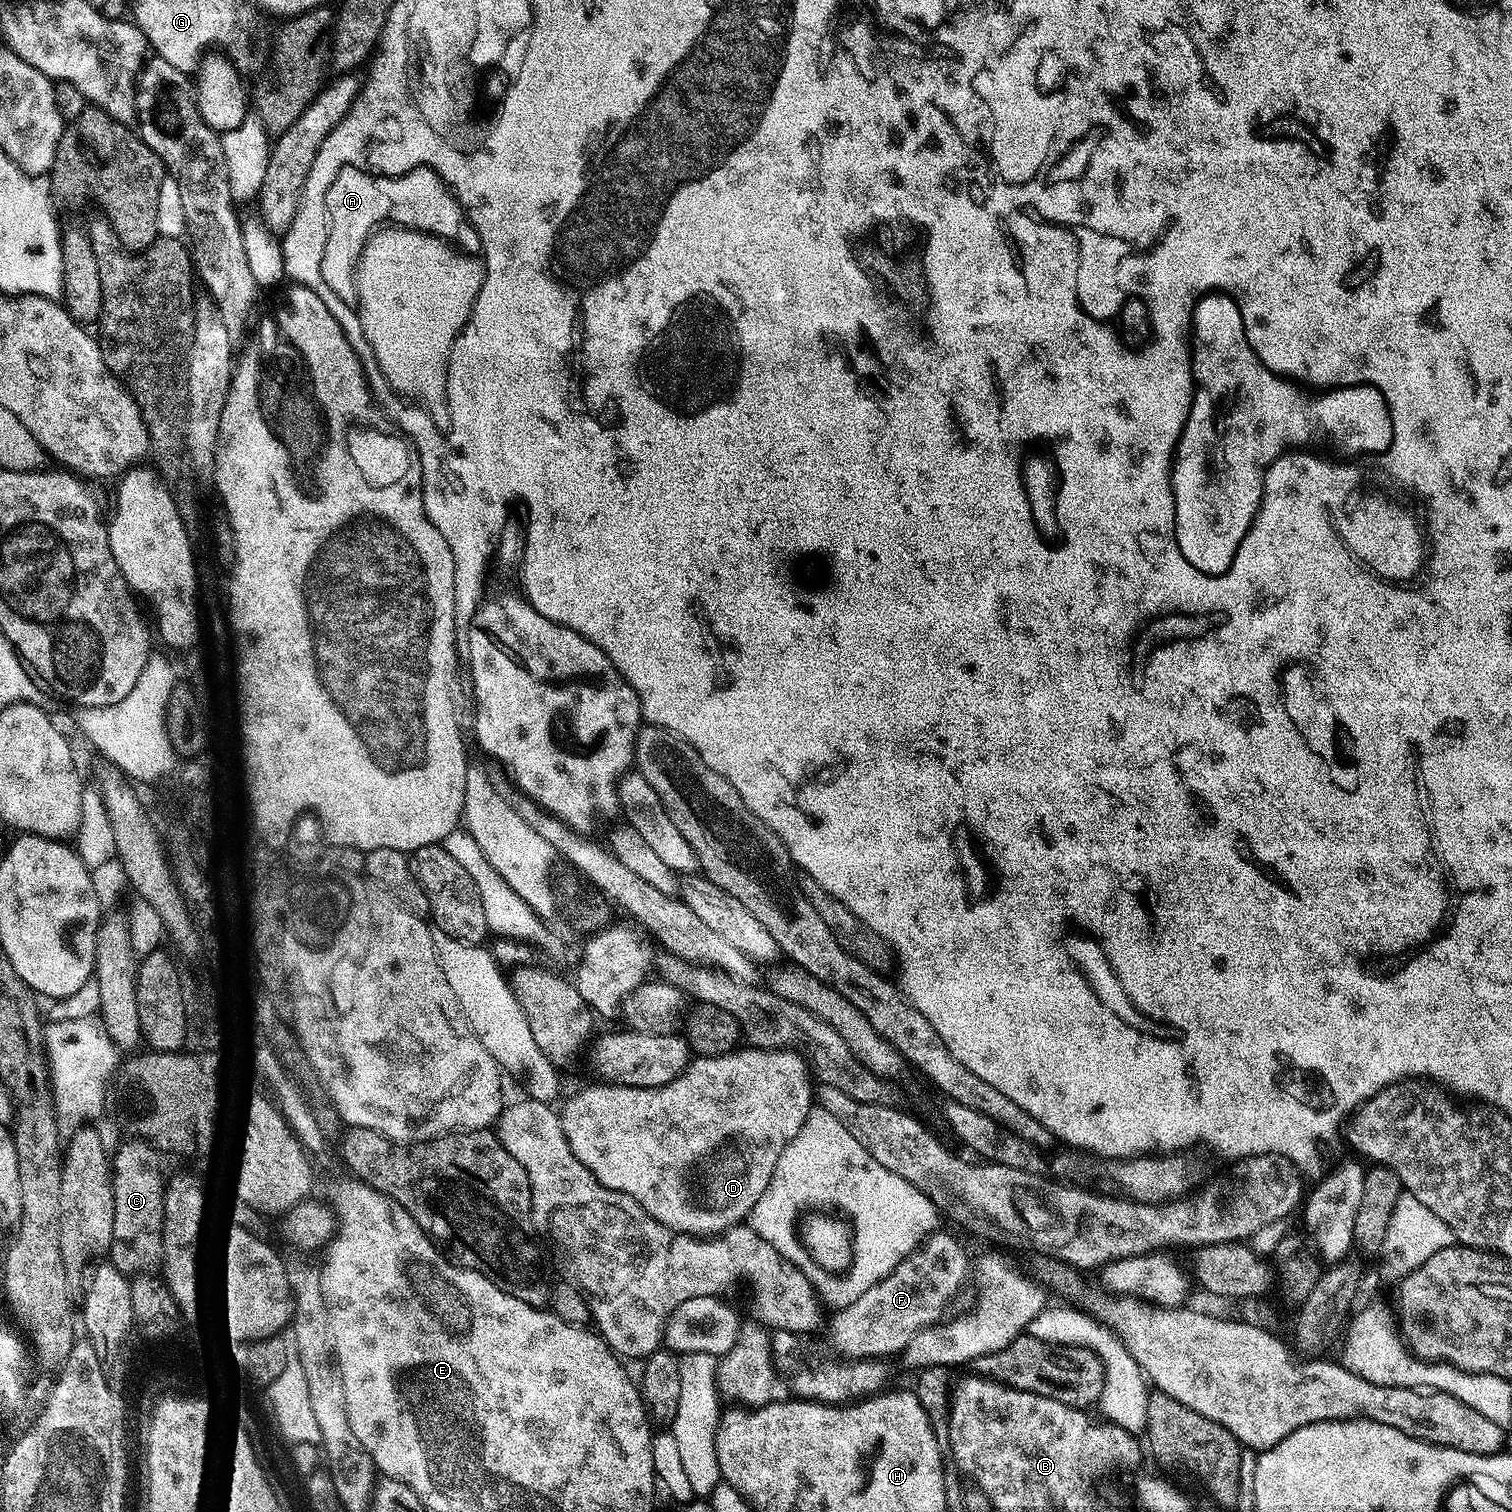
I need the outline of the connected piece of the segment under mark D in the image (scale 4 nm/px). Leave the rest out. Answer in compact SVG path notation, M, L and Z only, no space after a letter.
M744 1046L735 1052L728 1052L725 1056L696 1056L689 1063L687 1072L674 1078L674 1082L657 1088L631 1088L625 1084L599 1083L593 1088L584 1088L581 1092L574 1093L565 1102L564 1109L562 1107L559 1109L562 1130L566 1134L566 1142L570 1142L570 1150L574 1150L574 1158L578 1158L578 1162L582 1162L582 1166L586 1166L586 1170L590 1170L590 1174L594 1174L594 1178L602 1182L602 1186L634 1198L634 1202L638 1202L638 1206L642 1206L646 1214L650 1214L672 1231L687 1232L689 1236L697 1238L711 1237L747 1221L752 1208L758 1202L758 1198L762 1198L774 1174L782 1150L786 1150L794 1134L802 1130L808 1113L814 1107L814 1080L810 1075L810 1065L799 1051L790 1048Z

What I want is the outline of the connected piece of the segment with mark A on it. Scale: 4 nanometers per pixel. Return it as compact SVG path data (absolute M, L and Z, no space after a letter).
M343 168L326 194L328 237L326 250L322 254L322 278L326 281L326 286L330 286L332 295L337 296L345 306L357 303L356 267L364 253L364 247L377 229L389 219L389 199L381 195L375 180L376 177L371 172L363 172L360 168Z

